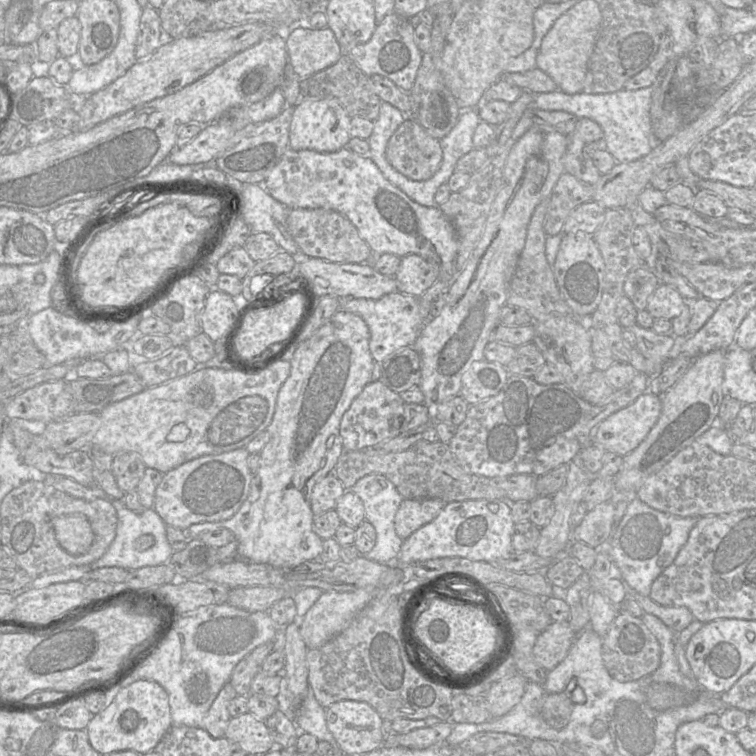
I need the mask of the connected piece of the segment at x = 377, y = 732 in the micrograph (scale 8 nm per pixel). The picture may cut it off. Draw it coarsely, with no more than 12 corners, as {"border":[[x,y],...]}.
{"border":[[341,700],[325,711],[345,755],[382,746],[383,719],[368,703]]}

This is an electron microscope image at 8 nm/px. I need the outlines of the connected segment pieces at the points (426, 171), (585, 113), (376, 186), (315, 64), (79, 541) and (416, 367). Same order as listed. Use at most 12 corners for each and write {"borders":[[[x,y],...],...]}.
{"borders":[[[414,118],[390,137],[386,158],[422,181],[437,172],[438,139]],[[652,88],[535,96],[533,108],[589,118],[616,163],[654,147]],[[288,148],[266,191],[339,212],[375,254],[417,254],[452,282],[458,236],[370,157]],[[329,27],[287,30],[288,61],[300,79],[342,55]],[[82,514],[52,519],[55,537],[69,554],[90,549],[94,533]],[[411,346],[380,363],[379,380],[397,393],[419,386]]]}

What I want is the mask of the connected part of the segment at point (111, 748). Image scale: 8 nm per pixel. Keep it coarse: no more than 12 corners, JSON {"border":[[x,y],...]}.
{"border":[[137,680],[86,731],[100,755],[154,751],[172,727],[167,691]]}

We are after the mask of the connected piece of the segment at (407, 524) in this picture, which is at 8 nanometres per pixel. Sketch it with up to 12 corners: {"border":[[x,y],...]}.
{"border":[[403,499],[394,519],[403,540],[431,522],[441,499]]}

